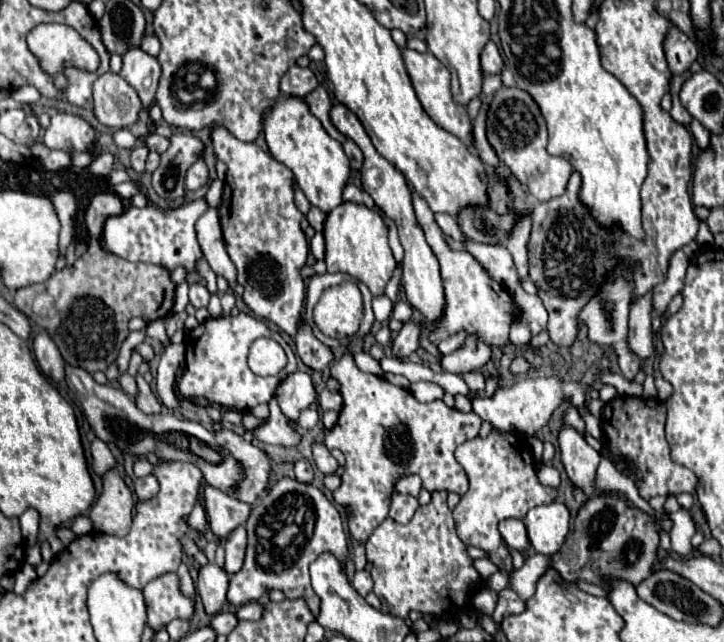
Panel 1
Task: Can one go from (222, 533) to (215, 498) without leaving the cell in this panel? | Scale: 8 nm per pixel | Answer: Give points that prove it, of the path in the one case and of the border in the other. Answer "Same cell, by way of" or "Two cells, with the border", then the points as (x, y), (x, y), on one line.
Same cell, by way of (220, 514)

